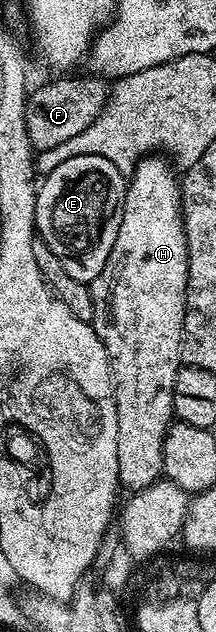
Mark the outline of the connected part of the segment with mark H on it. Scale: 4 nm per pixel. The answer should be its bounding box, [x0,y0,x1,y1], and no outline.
[90,155,188,491]

